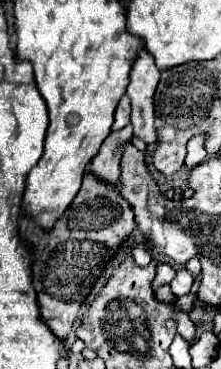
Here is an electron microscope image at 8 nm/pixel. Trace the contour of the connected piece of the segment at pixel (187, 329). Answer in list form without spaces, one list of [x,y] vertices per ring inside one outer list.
[[[176,309],[176,311],[174,311],[174,319],[176,319],[176,325],[178,325],[178,333],[180,333],[188,343],[192,343],[196,327],[194,327],[194,323],[190,321],[188,313],[184,313],[182,309]]]

